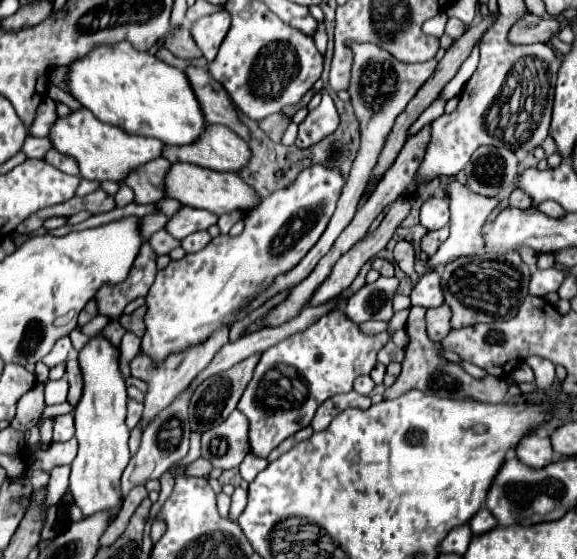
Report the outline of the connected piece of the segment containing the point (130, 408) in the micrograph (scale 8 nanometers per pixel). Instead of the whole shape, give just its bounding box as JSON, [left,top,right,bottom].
[127,398,143,428]

